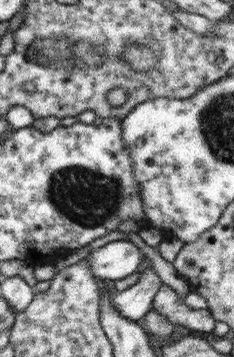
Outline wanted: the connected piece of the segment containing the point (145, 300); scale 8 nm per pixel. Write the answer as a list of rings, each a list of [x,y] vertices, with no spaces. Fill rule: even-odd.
[[[145,262],[138,270],[138,279],[129,288],[111,294],[112,305],[120,315],[137,322],[153,306],[153,298],[161,285],[155,271]]]

